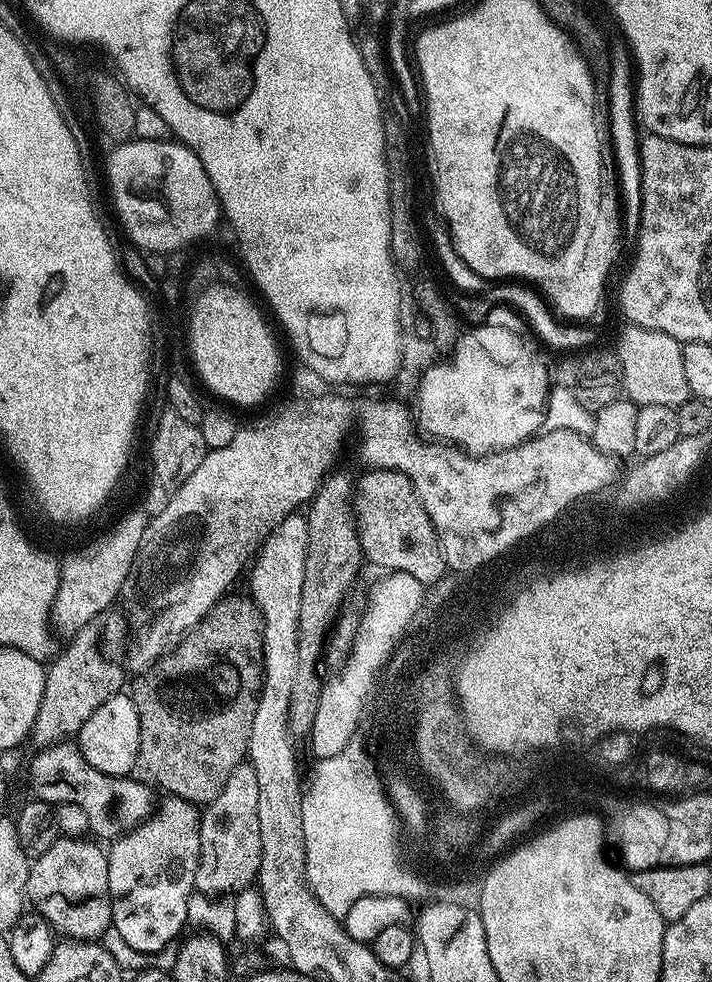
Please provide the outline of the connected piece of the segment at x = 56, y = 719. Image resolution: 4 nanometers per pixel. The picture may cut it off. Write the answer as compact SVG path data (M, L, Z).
M91 627L80 628L69 639L71 642L67 648L60 654L57 653L57 656L51 661L52 666L50 664L45 671L42 703L38 708L38 717L35 719L30 737L31 743L34 742L38 748L53 747L63 740L77 735L86 719L94 714L98 706L123 689L126 670L121 663L120 665L116 664L119 659L120 661L123 659L123 649L121 647L120 649L113 648L112 645L106 644L104 633L92 631Z

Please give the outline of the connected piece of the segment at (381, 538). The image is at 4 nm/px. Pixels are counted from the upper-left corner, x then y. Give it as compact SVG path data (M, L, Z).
M372 468L358 482L360 550L365 561L381 564L392 572L410 574L425 586L446 575L440 539L422 506L410 478L393 468Z

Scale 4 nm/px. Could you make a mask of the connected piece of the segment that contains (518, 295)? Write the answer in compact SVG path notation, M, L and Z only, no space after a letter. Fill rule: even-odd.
M500 282L492 287L489 287L486 294L479 296L462 296L459 297L460 300L455 301L454 307L457 311L457 315L460 316L461 321L471 327L479 327L481 324L487 323L489 321L489 316L493 306L498 304L506 304L516 311L520 312L525 320L528 322L532 333L542 344L543 342L552 350L566 350L565 352L581 352L593 349L597 344L595 344L599 331L596 328L588 329L578 322L564 323L560 321L555 313L551 310L551 307L544 300L543 296L538 293L534 288L518 283L518 282Z

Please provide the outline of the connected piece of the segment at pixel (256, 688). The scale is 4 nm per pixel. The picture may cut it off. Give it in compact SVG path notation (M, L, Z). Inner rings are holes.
M234 596L221 599L220 603L211 608L202 618L202 622L198 622L198 626L192 629L180 645L173 649L155 668L151 669L143 677L144 680L136 689L131 689L130 695L132 701L138 706L138 722L140 723L140 758L139 767L144 768L144 772L149 776L147 779L151 781L157 789L165 788L168 796L176 796L180 800L185 800L197 806L207 806L214 802L214 798L218 798L218 794L222 794L222 786L226 786L226 778L230 778L230 774L234 770L234 766L245 763L248 755L248 743L250 742L250 726L254 722L254 710L256 709L256 697L260 694L260 681L264 670L264 647L262 646L262 627L260 622L260 611L256 609L255 603L251 599L243 600L240 596Z

